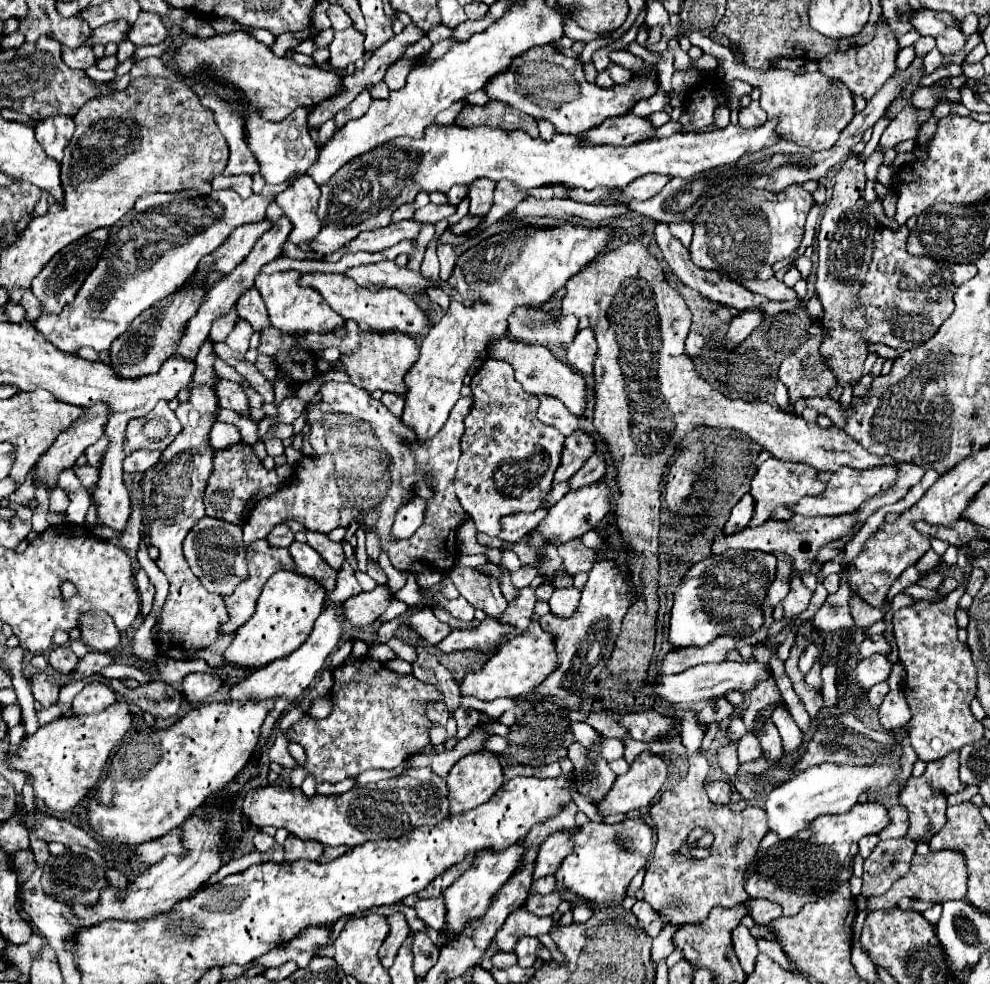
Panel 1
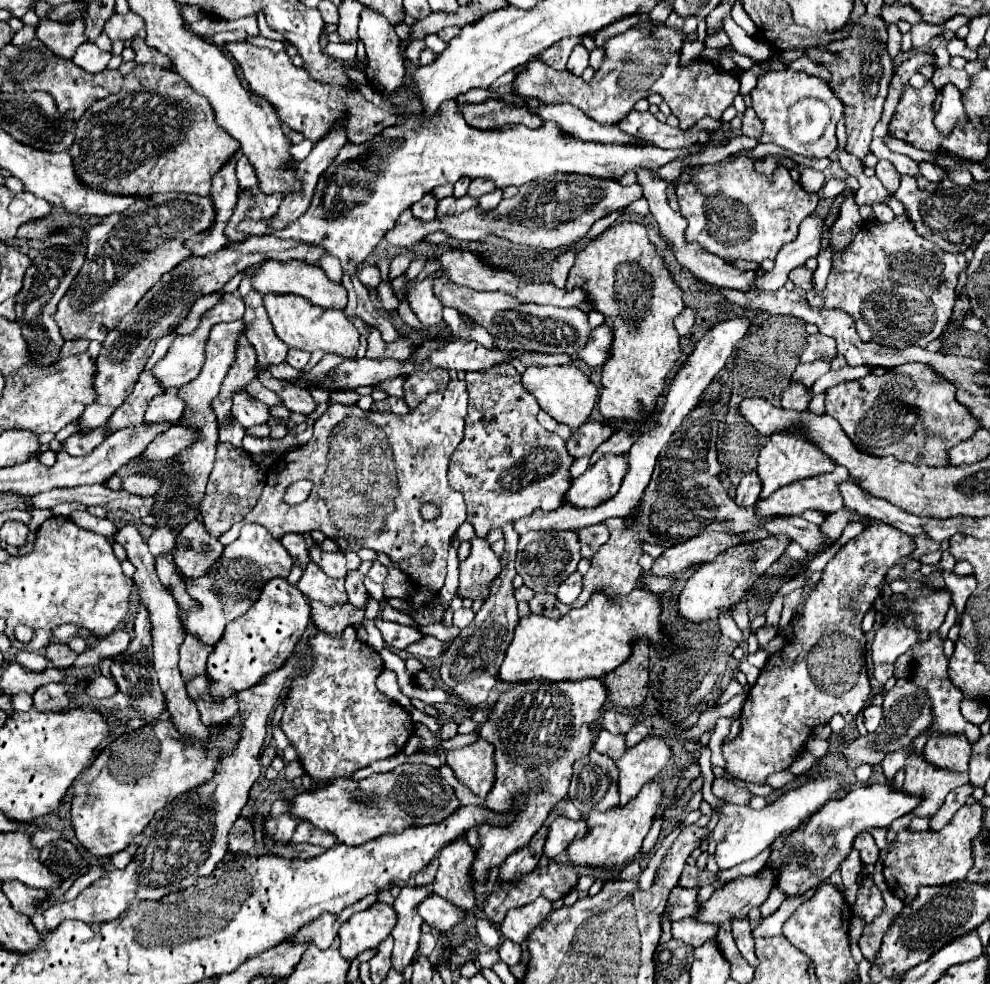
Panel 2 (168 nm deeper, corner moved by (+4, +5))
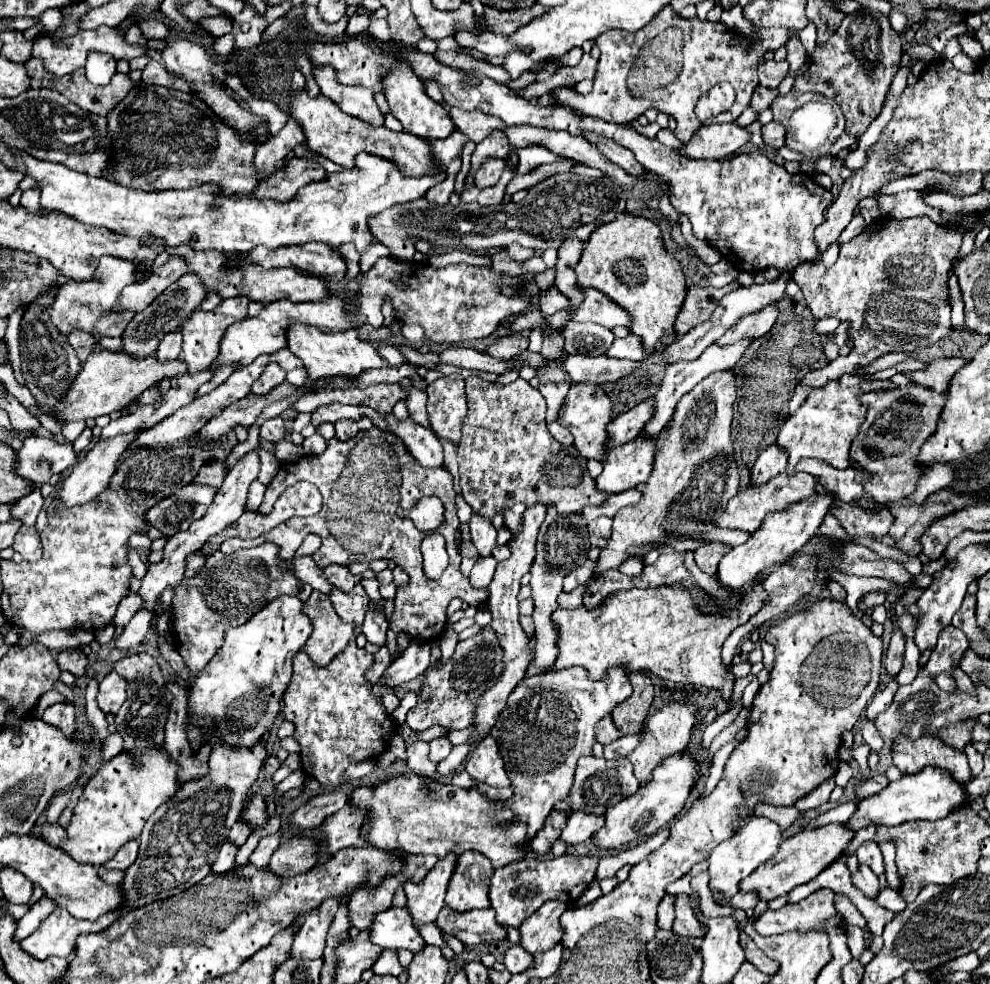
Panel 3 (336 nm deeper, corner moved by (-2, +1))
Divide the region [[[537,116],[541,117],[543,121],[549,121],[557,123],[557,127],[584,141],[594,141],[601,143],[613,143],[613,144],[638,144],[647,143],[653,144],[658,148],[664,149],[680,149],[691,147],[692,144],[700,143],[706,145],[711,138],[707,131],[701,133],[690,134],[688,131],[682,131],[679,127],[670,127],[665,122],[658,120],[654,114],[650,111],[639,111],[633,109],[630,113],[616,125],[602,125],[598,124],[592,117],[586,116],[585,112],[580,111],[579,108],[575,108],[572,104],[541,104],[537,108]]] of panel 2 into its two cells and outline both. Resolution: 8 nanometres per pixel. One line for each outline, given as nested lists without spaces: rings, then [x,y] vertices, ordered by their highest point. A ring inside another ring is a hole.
[[[540,103],[536,114],[543,121],[557,123],[561,131],[584,141],[626,145],[641,143],[641,140],[624,134],[616,125],[598,124],[572,104]]]
[[[633,109],[622,120],[619,120],[616,127],[632,138],[664,149],[688,148],[697,143],[706,145],[711,141],[707,131],[690,134],[679,127],[672,128],[658,120],[650,111]]]

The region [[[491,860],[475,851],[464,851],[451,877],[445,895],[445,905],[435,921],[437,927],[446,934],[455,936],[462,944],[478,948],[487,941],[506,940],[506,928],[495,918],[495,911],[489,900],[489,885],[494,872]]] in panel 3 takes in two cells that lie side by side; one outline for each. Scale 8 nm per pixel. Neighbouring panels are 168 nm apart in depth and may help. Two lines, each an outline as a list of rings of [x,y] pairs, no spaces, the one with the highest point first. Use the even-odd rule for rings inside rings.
[[[464,851],[449,882],[445,905],[456,912],[491,907],[489,885],[494,869],[491,860],[480,852]]]
[[[447,905],[438,913],[437,927],[446,934],[455,936],[462,944],[478,948],[487,941],[506,940],[506,928],[495,918],[495,911],[489,907],[482,910],[456,912]]]

